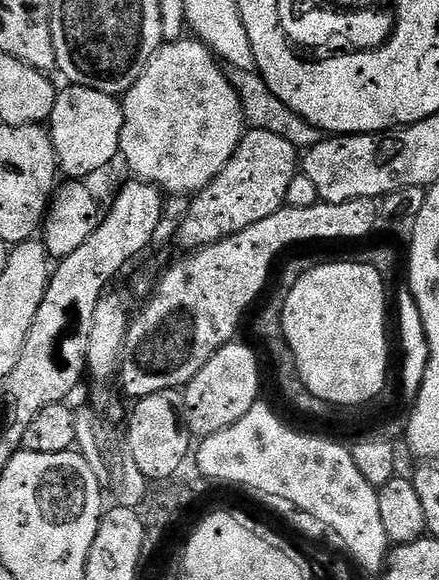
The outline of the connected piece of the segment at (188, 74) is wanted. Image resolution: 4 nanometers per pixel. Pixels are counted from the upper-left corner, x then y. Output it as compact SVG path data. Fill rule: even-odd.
M185 37L176 43L164 43L160 50L156 52L155 57L146 65L142 77L138 77L138 81L134 81L130 90L124 92L122 106L124 109L124 124L122 125L122 137L120 138L122 159L128 162L129 169L133 171L131 174L135 178L143 179L146 183L153 183L169 196L188 195L187 197L192 197L206 185L210 185L210 181L214 181L214 177L218 177L218 173L222 173L226 161L230 161L230 157L234 157L242 137L246 134L242 101L238 101L238 93L234 89L234 85L230 85L227 70L222 66L220 60L212 54L210 48L195 37Z

